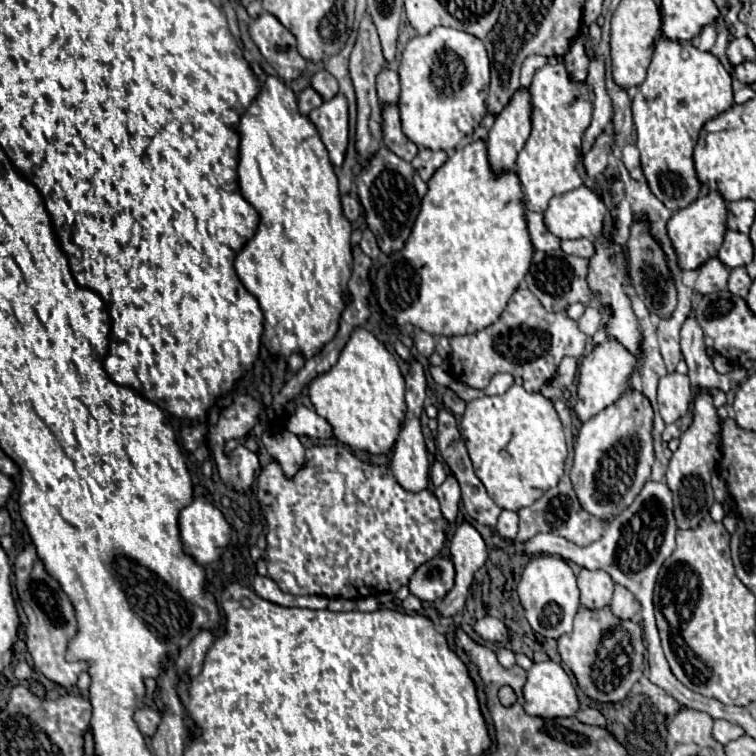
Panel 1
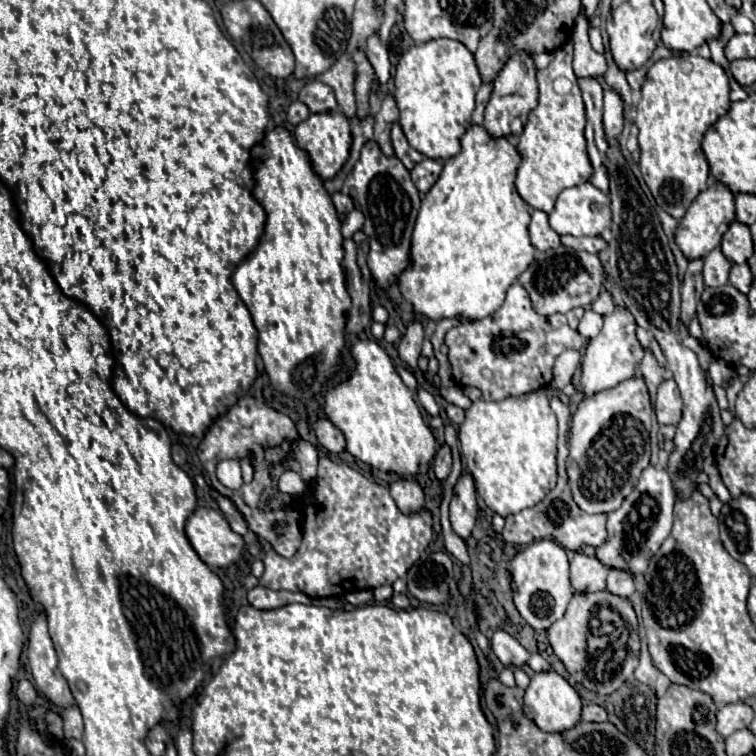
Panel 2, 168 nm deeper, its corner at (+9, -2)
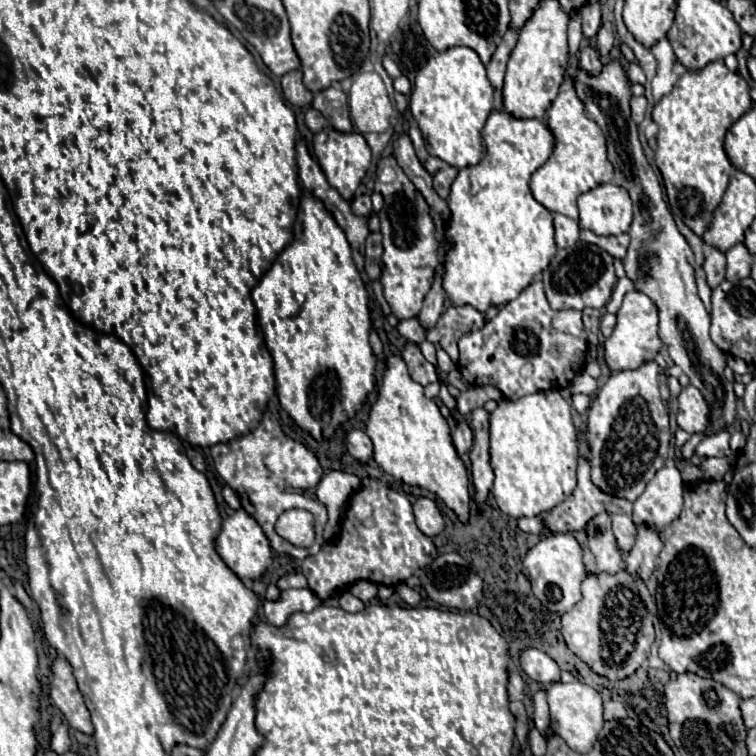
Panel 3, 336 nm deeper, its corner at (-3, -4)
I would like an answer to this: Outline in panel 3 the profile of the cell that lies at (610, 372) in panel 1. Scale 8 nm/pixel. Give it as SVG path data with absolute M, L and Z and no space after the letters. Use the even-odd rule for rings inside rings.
M632 290L624 296L624 302L618 310L618 322L612 336L606 340L606 364L610 370L634 370L640 362L654 360L662 342L658 336L658 308L656 304L640 290Z

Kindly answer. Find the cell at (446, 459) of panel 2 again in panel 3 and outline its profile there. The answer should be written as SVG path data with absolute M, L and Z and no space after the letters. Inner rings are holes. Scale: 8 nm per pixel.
M466 420L458 422L458 426L452 432L452 440L454 440L454 446L456 446L460 456L464 456L470 450L470 446L472 446L472 428Z

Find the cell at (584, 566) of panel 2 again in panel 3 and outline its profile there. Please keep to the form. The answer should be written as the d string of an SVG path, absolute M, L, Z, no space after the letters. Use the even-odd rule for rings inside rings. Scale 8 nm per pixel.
M602 512L588 522L586 534L588 542L584 550L584 566L588 574L616 574L616 570L624 568L622 554L612 534L612 516L608 512Z

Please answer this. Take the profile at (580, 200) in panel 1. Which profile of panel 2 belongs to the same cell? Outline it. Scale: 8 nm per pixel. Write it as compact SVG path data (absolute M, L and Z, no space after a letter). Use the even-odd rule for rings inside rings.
M584 182L574 188L566 188L558 194L554 210L548 214L550 228L558 232L560 236L570 234L576 238L582 236L602 236L602 232L610 226L612 214L610 214L610 198L604 196L598 188L594 188L590 182Z

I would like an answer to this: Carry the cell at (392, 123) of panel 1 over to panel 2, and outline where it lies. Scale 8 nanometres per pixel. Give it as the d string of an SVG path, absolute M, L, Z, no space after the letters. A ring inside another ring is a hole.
M398 122L392 124L390 140L392 140L392 146L394 146L394 154L396 154L396 158L398 158L408 170L412 170L414 164L418 164L418 162L422 160L422 154L416 152L416 150L408 144L408 140L406 140L406 136L402 134L402 128L400 128Z

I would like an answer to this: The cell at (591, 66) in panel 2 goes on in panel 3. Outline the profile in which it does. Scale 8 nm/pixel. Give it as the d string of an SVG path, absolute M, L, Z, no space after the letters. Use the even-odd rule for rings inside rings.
M629 62L627 69L628 69L628 77L630 82L632 82L632 84L644 85L646 83L646 76L639 65Z

